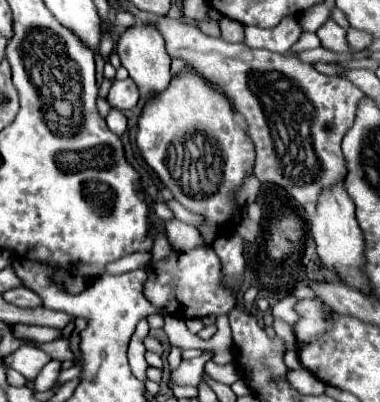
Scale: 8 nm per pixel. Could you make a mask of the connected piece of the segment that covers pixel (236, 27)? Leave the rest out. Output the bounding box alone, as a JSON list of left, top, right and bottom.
[219,17,243,43]

